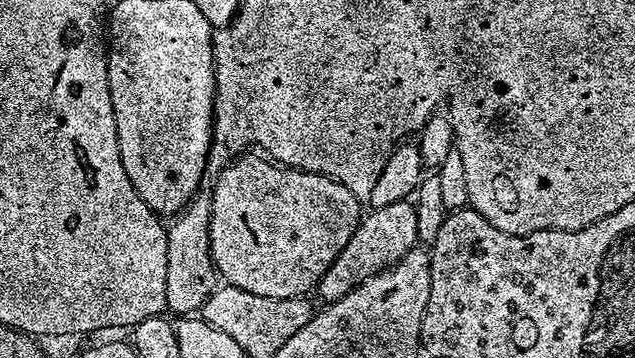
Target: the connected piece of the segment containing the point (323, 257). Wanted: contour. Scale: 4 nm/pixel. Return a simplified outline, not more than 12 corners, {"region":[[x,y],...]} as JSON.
{"region":[[258,151],[217,174],[225,284],[307,296],[364,216]]}

